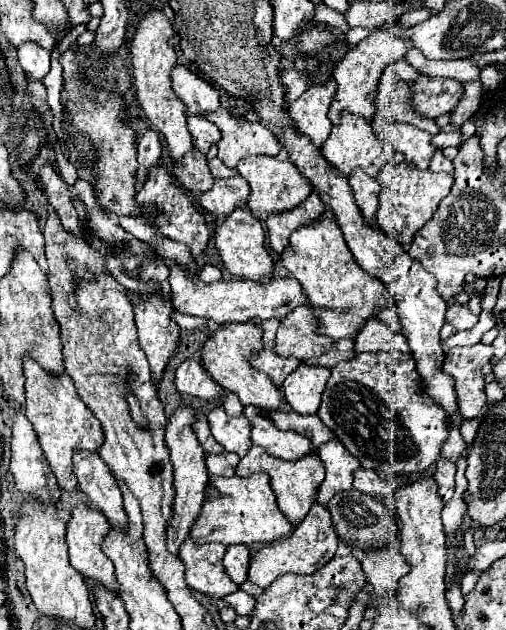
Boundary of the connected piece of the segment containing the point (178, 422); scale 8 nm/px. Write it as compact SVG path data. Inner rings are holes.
M179 407L169 425L167 425L167 433L165 433L165 445L169 449L171 455L171 463L173 463L173 487L175 487L175 501L173 501L173 519L167 525L167 549L169 553L177 555L181 543L185 541L187 533L189 533L189 525L193 525L193 521L197 519L197 513L201 511L201 501L205 499L205 485L209 481L209 473L205 469L205 451L201 449L201 445L197 443L197 437L193 433L193 421L195 421L195 411L191 407Z

